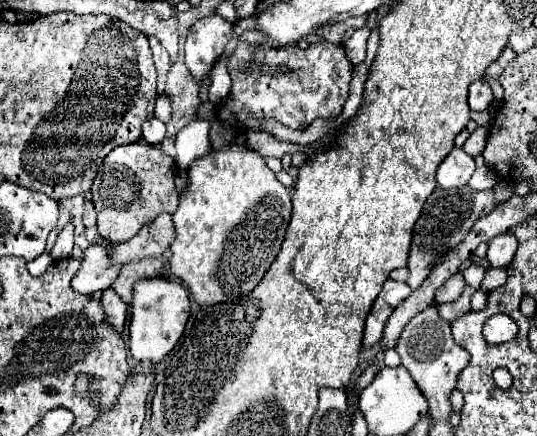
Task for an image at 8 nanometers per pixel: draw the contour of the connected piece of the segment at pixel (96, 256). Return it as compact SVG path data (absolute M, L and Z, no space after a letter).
M91 245L85 251L81 269L71 279L71 287L73 287L73 291L83 293L83 295L93 295L97 291L105 291L119 275L119 269L121 269L121 265L109 263L105 247Z

